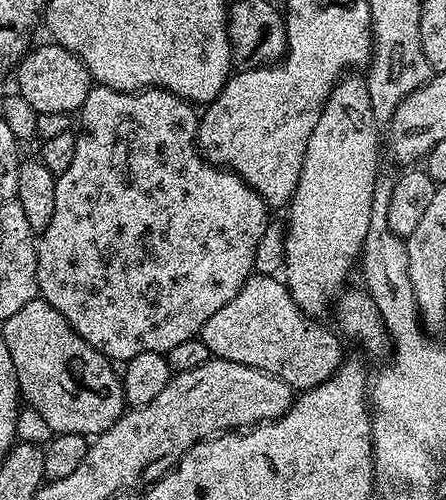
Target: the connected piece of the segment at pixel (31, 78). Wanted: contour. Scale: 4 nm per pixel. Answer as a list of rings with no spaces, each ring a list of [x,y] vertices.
[[[46,43],[47,45],[36,44],[17,66],[17,77],[19,73],[19,89],[18,96],[25,99],[25,103],[29,103],[29,107],[33,107],[36,113],[66,113],[74,114],[85,103],[85,95],[89,95],[89,91],[93,87],[93,78],[88,73],[83,62],[77,60],[68,49],[62,49],[61,46],[54,43]]]

